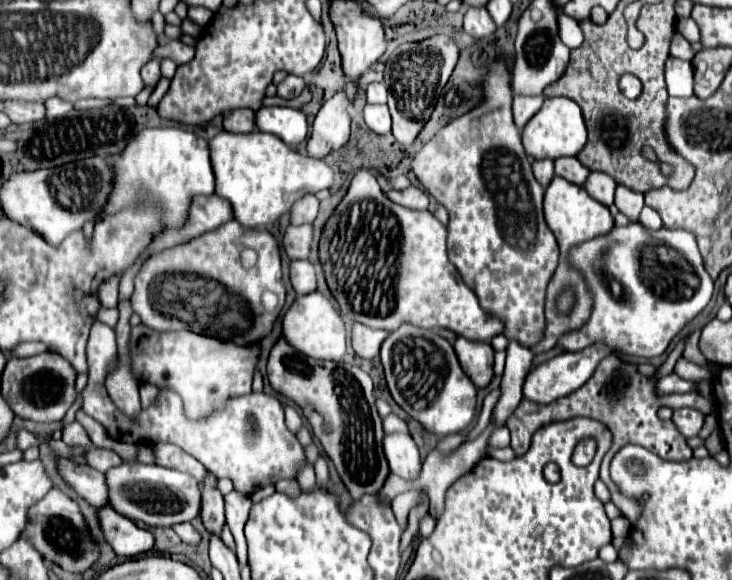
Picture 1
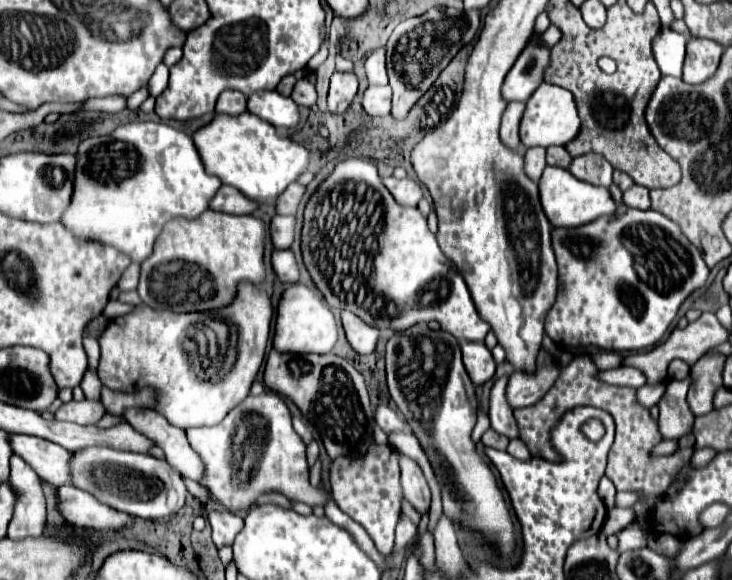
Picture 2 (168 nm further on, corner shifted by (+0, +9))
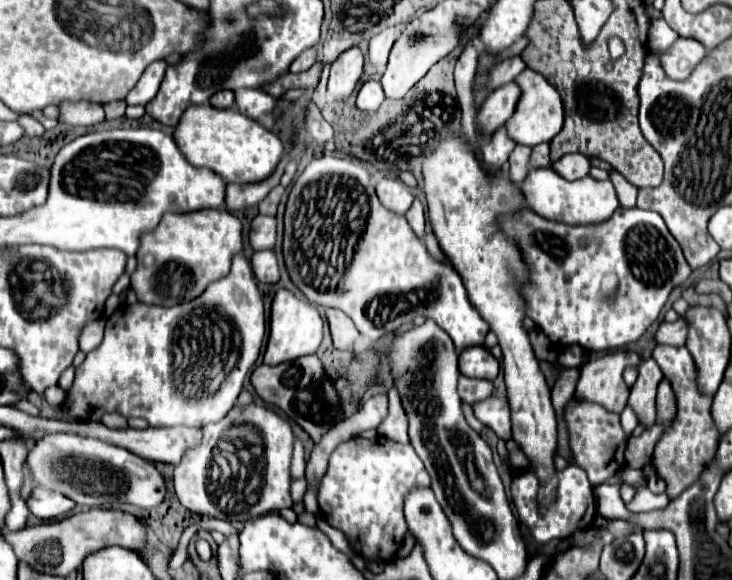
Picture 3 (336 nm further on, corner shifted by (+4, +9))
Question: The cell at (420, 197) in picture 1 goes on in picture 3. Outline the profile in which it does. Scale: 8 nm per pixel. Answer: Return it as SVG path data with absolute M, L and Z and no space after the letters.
M382 178L376 184L376 194L382 200L382 204L396 214L404 214L414 200L410 188L404 182L392 178Z

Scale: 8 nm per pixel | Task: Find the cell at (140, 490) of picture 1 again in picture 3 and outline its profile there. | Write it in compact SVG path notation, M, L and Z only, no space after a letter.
M50 434L38 440L38 446L28 452L26 462L38 486L58 490L80 506L110 508L114 502L122 502L148 512L166 500L164 476L152 462L94 438L78 438L76 434Z

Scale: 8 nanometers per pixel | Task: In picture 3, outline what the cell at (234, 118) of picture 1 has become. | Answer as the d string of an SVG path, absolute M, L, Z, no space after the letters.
M220 90L218 94L214 94L214 98L210 98L210 104L214 108L232 108L234 106L234 92L232 90Z

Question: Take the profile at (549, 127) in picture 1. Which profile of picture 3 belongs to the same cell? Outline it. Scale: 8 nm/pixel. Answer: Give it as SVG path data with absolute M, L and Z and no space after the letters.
M526 68L518 76L518 82L522 82L522 98L518 100L516 112L506 122L510 138L514 138L516 144L526 144L526 146L550 142L564 126L564 104L562 104L558 90L554 86L550 86L542 78L542 74L534 74L530 68Z

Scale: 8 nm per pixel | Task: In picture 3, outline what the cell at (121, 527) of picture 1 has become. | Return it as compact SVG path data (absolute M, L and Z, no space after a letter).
M34 488L34 492L28 498L28 506L30 506L30 512L40 520L60 520L68 516L76 504L60 492Z

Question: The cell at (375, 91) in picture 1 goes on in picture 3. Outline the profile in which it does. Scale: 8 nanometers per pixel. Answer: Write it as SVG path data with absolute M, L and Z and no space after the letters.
M395 28L382 31L370 40L370 64L376 68L378 74L383 74L386 69L390 50L397 39Z

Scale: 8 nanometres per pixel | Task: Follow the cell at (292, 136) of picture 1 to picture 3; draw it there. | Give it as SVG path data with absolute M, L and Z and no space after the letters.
M238 90L236 94L236 108L252 120L258 120L264 114L274 112L276 98L262 92L262 90Z

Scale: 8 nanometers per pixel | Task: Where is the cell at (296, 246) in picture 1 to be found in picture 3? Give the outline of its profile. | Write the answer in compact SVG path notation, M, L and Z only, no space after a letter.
M258 216L252 220L250 244L254 250L268 250L276 244L276 218L274 216Z

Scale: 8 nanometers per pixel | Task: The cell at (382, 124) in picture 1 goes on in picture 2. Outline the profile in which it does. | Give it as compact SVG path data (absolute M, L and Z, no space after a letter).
M368 86L364 92L362 108L370 116L386 116L390 114L390 98L392 98L390 86Z

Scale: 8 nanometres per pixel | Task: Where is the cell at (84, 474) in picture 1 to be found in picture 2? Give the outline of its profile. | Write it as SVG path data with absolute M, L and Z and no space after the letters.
M10 434L10 446L14 446L14 454L22 456L34 470L36 474L54 484L54 486L62 486L68 484L70 480L70 452L50 440L44 438L36 438L36 436L18 436L18 434Z

